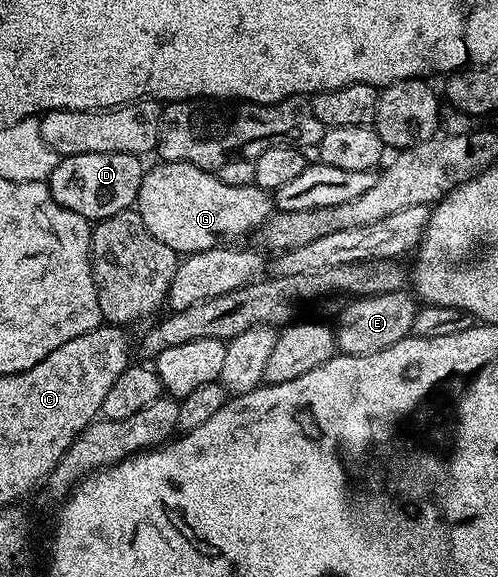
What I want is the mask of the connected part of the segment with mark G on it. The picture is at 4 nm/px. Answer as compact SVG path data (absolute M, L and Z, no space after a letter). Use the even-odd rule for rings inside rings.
M157 162L157 167L149 166L142 177L142 189L138 189L135 211L142 217L142 225L170 249L178 253L205 251L236 241L243 231L259 228L260 224L273 214L274 199L261 187L246 185L225 185L211 171L203 171L189 163Z

